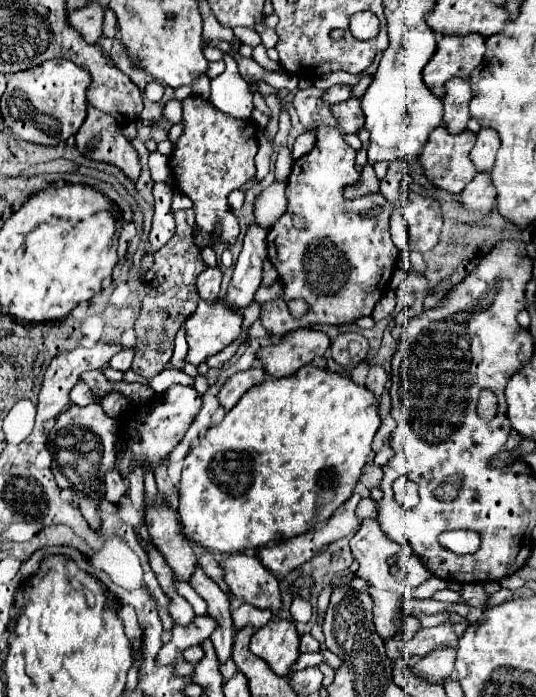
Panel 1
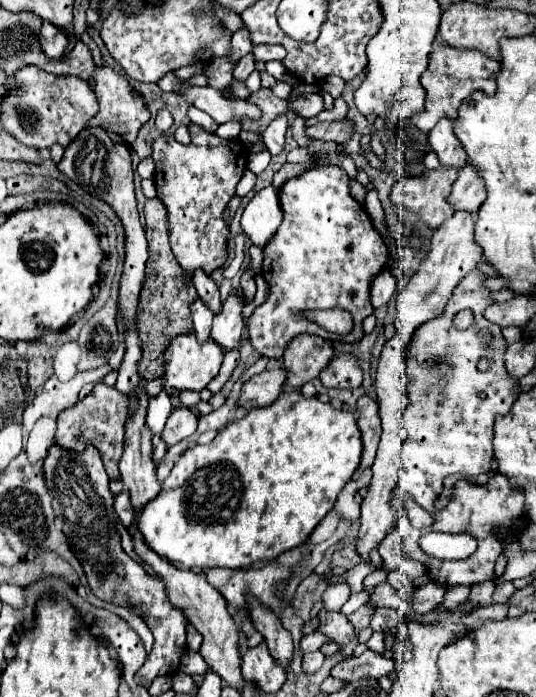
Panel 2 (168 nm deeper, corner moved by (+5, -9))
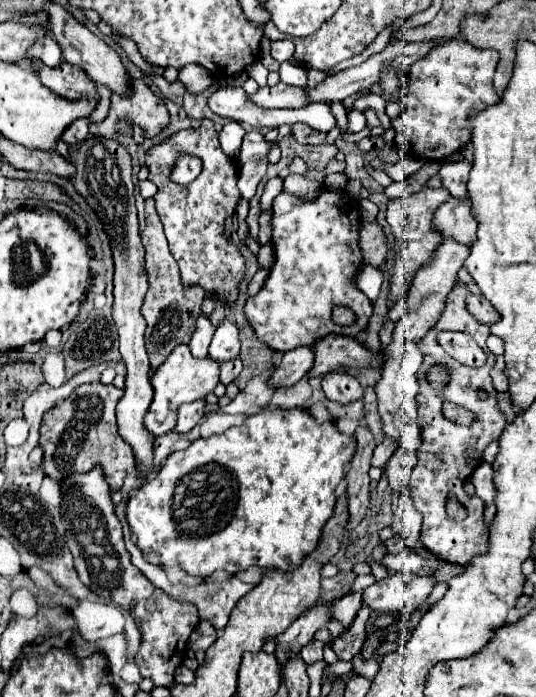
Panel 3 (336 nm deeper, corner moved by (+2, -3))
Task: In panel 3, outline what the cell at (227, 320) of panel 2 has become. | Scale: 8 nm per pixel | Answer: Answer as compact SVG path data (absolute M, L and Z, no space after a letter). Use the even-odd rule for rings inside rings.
M224 319L216 327L216 333L212 337L210 357L216 359L218 363L224 363L224 361L236 359L238 351L240 351L240 329L236 323Z

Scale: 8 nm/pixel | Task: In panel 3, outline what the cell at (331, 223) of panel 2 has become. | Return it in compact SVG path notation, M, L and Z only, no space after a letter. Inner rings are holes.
M324 185L314 199L298 199L282 191L274 199L272 211L274 263L260 293L250 297L244 307L256 337L270 349L284 353L312 345L328 333L360 335L372 317L372 301L356 285L356 275L362 267L360 203L344 189ZM334 305L350 307L358 315L356 323L350 327L334 325L330 321Z

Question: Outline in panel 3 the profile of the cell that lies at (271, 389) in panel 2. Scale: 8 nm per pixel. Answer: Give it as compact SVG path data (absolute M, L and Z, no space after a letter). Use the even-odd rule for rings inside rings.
M298 347L298 349L286 351L280 367L272 371L272 377L268 383L274 385L274 389L292 387L308 373L308 367L312 367L312 361L314 361L314 353L310 347Z

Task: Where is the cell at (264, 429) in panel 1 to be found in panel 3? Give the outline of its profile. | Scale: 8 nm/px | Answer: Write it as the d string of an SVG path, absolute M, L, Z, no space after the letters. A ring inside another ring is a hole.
M294 407L294 409L262 409L256 415L250 415L244 419L244 425L240 427L230 427L220 435L212 435L208 439L196 439L188 449L176 451L168 457L166 465L156 473L156 477L150 477L126 503L126 519L136 535L136 543L142 549L142 553L148 551L158 551L162 557L162 567L174 567L178 565L190 575L196 577L208 577L214 571L226 571L228 575L236 575L238 571L244 571L252 565L258 565L262 569L292 569L292 565L300 565L306 553L310 553L316 547L316 541L320 541L320 529L324 527L324 521L334 511L336 495L334 489L346 475L346 465L352 461L356 453L356 439L354 435L340 433L336 427L336 421L326 421L318 423L310 411Z

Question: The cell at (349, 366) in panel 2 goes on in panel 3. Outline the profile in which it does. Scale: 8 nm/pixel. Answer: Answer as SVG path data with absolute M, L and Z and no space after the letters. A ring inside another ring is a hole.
M332 371L322 377L322 389L330 401L348 403L362 397L362 385L356 377L340 371Z

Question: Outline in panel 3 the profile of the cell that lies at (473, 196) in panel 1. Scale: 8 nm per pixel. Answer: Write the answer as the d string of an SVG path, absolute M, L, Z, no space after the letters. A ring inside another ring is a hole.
M446 237L436 247L434 259L416 273L416 277L406 293L408 313L402 317L402 321L395 323L394 339L388 347L382 349L384 365L382 365L382 377L376 383L376 395L378 395L378 413L382 417L382 431L386 437L390 437L392 441L398 443L398 449L390 457L388 465L384 467L384 475L388 477L388 489L394 499L400 499L404 493L408 493L408 481L410 481L410 473L416 465L416 449L420 445L414 397L418 393L416 371L422 363L422 355L418 353L416 341L422 339L440 319L446 297L452 291L452 287L456 285L458 271L462 269L466 257L468 257L468 245L464 245L452 237Z

